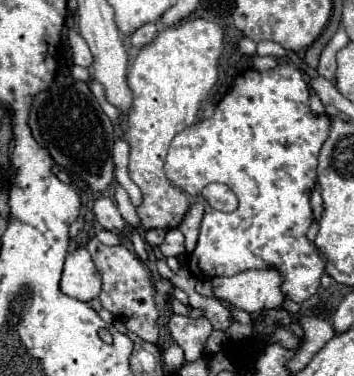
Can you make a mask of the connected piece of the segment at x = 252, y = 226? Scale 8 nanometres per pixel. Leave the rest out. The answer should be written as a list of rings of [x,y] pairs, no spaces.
[[[279,64],[275,70],[265,70],[265,72],[257,72],[257,70],[247,70],[245,74],[241,74],[237,80],[235,80],[235,86],[231,88],[231,92],[217,104],[215,108],[215,114],[199,124],[193,124],[189,128],[185,128],[183,132],[179,132],[171,146],[169,146],[169,154],[167,154],[167,162],[165,162],[165,172],[167,172],[167,178],[173,182],[173,186],[185,190],[185,192],[201,192],[207,184],[211,182],[221,182],[221,184],[227,184],[235,196],[239,198],[239,208],[231,214],[225,214],[225,212],[219,212],[215,208],[211,208],[209,204],[205,204],[205,216],[203,216],[203,224],[201,224],[201,234],[199,234],[199,242],[197,242],[197,248],[193,250],[191,254],[191,272],[193,274],[203,274],[203,278],[215,278],[215,276],[235,276],[239,274],[241,270],[259,270],[259,268],[267,268],[267,266],[275,266],[281,274],[283,274],[283,294],[301,304],[305,300],[309,300],[311,296],[315,296],[321,288],[321,274],[325,272],[325,262],[323,258],[319,256],[319,252],[315,250],[313,244],[309,244],[305,232],[309,230],[311,222],[313,222],[313,210],[311,210],[311,190],[313,186],[317,184],[317,174],[315,174],[315,168],[317,168],[317,156],[319,156],[319,150],[323,146],[323,142],[327,140],[327,134],[329,134],[329,116],[327,114],[321,114],[321,116],[315,116],[311,110],[309,110],[309,88],[307,88],[307,82],[303,80],[303,74],[295,68],[295,66],[289,66],[289,64]]]

